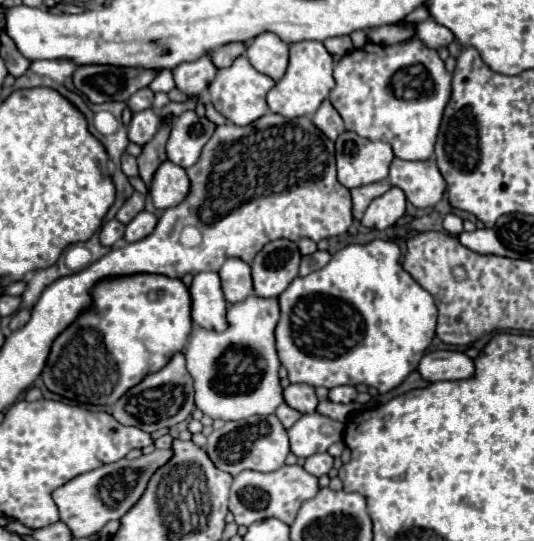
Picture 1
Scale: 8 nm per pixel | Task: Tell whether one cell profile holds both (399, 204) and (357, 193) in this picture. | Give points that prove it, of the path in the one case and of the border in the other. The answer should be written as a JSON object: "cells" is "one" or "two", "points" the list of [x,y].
{"cells":"two","points":[[359,220],[362,218],[364,210],[372,203],[372,200],[382,196],[382,194],[385,194],[393,187]]}

